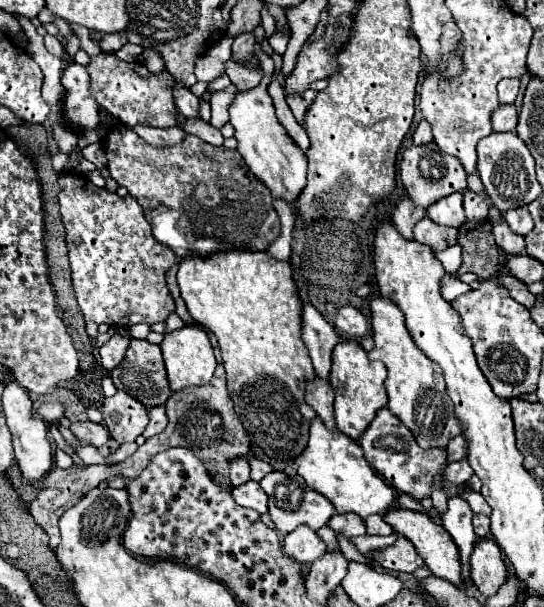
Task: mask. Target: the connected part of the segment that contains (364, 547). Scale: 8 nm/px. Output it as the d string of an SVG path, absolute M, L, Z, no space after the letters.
M392 533L392 535L388 535L388 537L362 535L362 537L354 537L354 539L352 539L352 543L358 547L358 551L360 551L362 555L366 555L366 557L368 557L372 551L382 549L382 547L388 547L388 545L392 545L396 539L398 539L398 535L396 535L396 533Z

